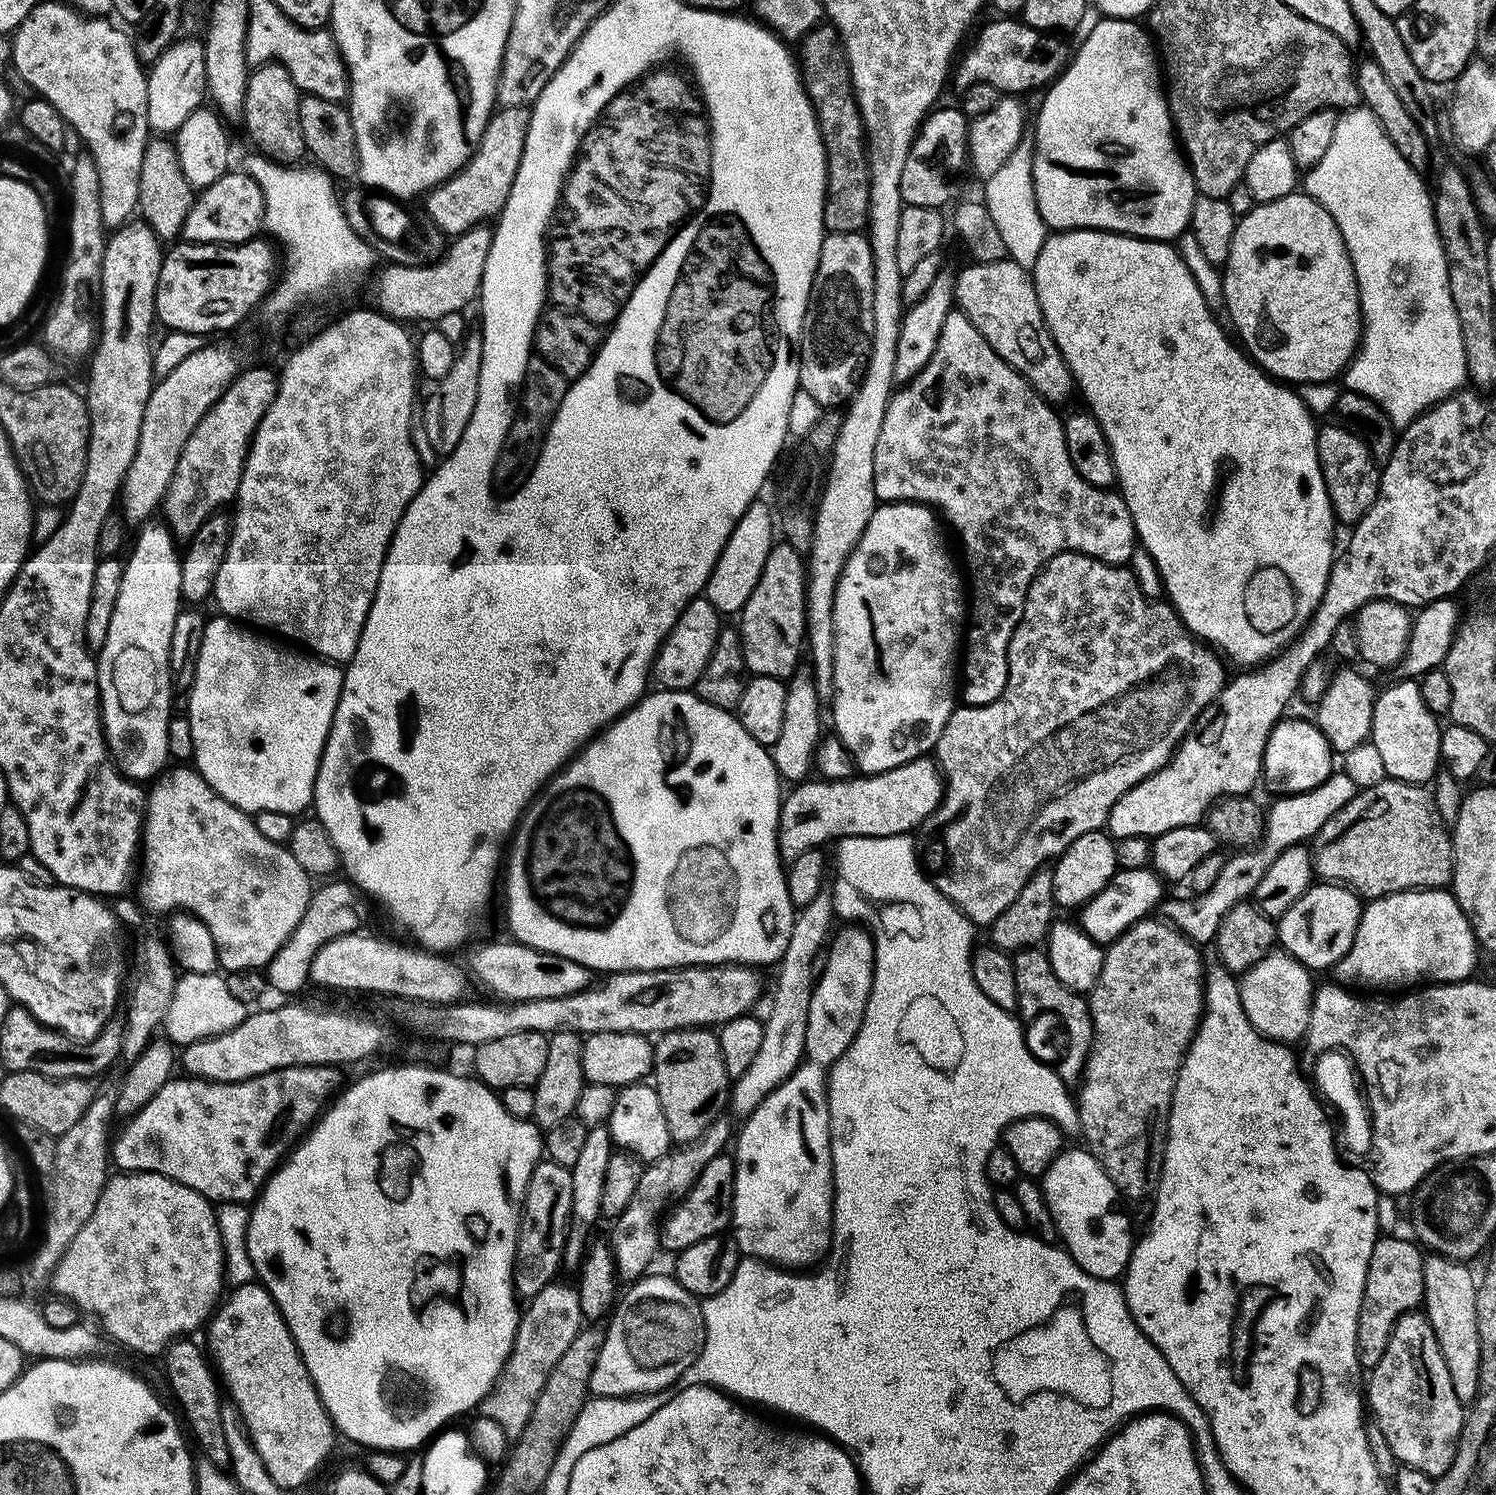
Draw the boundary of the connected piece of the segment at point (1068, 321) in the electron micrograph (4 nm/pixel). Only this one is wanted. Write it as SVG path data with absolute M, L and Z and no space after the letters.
M1056 230L1046 236L1030 271L1046 326L1066 366L1072 371L1075 387L1088 403L1085 404L1087 411L1091 412L1104 431L1114 458L1118 491L1130 510L1139 543L1152 555L1156 567L1160 569L1162 588L1169 596L1167 599L1193 636L1215 646L1236 663L1246 664L1242 666L1263 665L1269 658L1283 652L1300 635L1312 612L1319 606L1323 596L1320 584L1327 586L1328 580L1324 576L1324 568L1330 570L1334 559L1328 555L1328 550L1334 546L1334 536L1328 532L1328 514L1332 511L1332 503L1324 504L1324 496L1328 493L1326 486L1320 488L1324 476L1316 476L1320 457L1312 460L1312 448L1316 445L1318 431L1316 424L1308 428L1308 421L1314 418L1313 413L1292 393L1295 391L1287 383L1277 382L1237 347L1231 335L1224 336L1198 283L1171 243L1141 240L1139 236L1125 236L1118 232Z

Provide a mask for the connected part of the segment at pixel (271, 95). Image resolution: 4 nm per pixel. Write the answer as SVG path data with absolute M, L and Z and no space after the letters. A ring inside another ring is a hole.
M275 62L257 67L249 75L246 83L249 101L253 105L256 103L256 108L252 108L253 106L245 107L242 124L248 127L249 134L258 143L264 144L265 149L263 148L263 151L265 153L271 154L284 162L295 161L292 159L304 152L304 139L298 118L298 106L302 95L300 89L296 87L286 69ZM268 104L276 104L276 108L267 112Z

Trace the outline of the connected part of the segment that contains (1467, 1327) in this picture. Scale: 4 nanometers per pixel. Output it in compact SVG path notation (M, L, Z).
M1435 1254L1424 1258L1424 1302L1422 1311L1438 1338L1442 1358L1446 1358L1446 1370L1450 1370L1450 1382L1461 1405L1468 1406L1478 1394L1480 1370L1480 1339L1478 1338L1478 1310L1476 1290L1478 1280L1472 1277L1467 1263L1451 1260L1449 1256Z

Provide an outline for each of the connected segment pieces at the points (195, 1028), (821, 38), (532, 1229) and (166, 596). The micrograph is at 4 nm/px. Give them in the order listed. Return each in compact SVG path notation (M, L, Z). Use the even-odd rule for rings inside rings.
M203 970L184 972L174 986L174 996L166 1010L162 1032L173 1045L187 1046L234 1030L234 1026L242 1023L249 1014L249 1005L238 1002L238 998L230 994L223 975L215 976L214 973Z
M822 22L804 35L798 48L800 79L803 80L812 108L816 111L820 137L824 143L824 157L828 163L828 185L824 191L825 229L838 234L864 232L870 206L866 133L860 108L856 105L856 91L852 88L844 47L831 23Z
M544 1158L530 1174L528 1189L520 1209L520 1225L516 1235L516 1261L512 1267L512 1285L516 1287L517 1297L531 1298L542 1290L542 1286L552 1283L561 1271L564 1259L564 1243L568 1241L568 1230L572 1219L572 1173L558 1166L558 1162Z
M145 523L139 529L136 549L124 566L122 590L118 590L114 618L110 618L110 634L106 634L106 642L98 649L104 740L116 767L137 782L161 775L163 764L170 760L167 728L174 716L170 638L182 607L181 553L178 548L176 552L177 541L171 531L163 523L156 523Z

